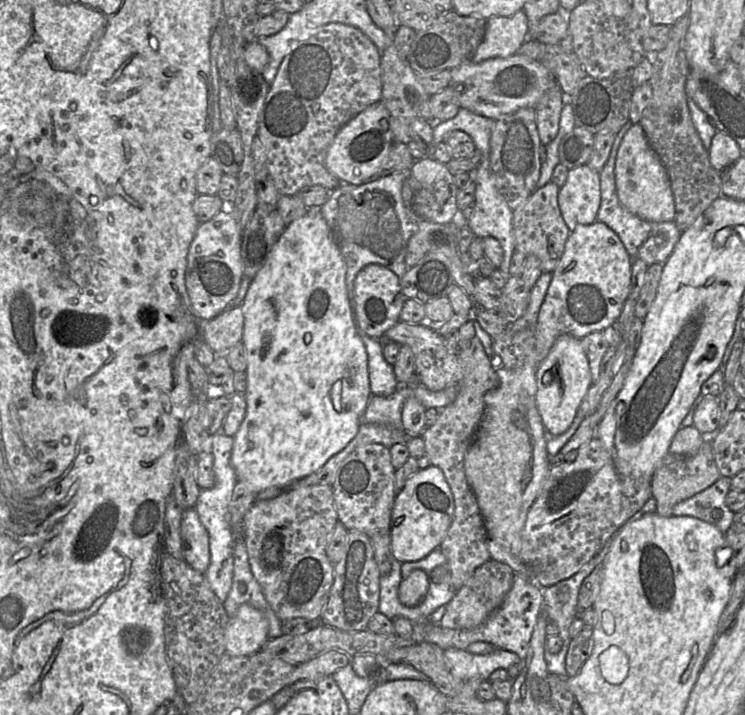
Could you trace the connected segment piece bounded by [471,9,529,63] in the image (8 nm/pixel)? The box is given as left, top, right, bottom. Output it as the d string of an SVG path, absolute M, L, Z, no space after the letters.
M523 9L510 16L491 17L487 19L484 39L471 60L480 63L490 58L512 56L528 37L528 20Z

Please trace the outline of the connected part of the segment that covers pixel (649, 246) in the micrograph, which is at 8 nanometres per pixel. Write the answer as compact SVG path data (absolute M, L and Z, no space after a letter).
M628 120L616 133L609 157L600 174L601 203L597 213L597 220L605 223L621 239L627 253L632 259L641 259L648 266L654 263L663 264L667 261L674 250L682 231L680 231L674 221L651 222L644 220L631 213L619 200L615 186L615 162L616 154L625 133L631 127L632 122Z

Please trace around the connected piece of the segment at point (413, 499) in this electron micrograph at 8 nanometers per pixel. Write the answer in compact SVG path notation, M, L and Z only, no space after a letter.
M434 465L410 476L396 495L391 512L391 552L401 564L418 561L439 548L452 523L454 498L442 470Z

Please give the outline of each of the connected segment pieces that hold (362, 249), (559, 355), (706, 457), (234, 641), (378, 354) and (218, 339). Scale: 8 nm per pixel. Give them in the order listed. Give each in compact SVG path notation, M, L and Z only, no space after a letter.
M397 171L360 185L340 183L321 207L308 207L320 210L345 261L347 294L356 325L354 280L358 272L367 264L380 264L394 272L400 282L408 270L405 264L407 244L418 227L402 198L407 177L408 171Z
M570 334L557 337L536 372L536 402L548 435L558 436L571 426L577 410L592 384L588 357L581 339Z
M708 439L702 443L698 452L692 456L677 455L668 452L651 479L651 495L656 500L656 513L662 517L671 516L672 509L677 503L707 489L720 477L711 442Z
M243 603L225 629L225 654L246 656L262 649L269 640L268 620L258 609Z
M358 325L357 329L367 352L371 393L382 397L390 396L396 391L398 382L393 365L383 357L383 344L389 341L384 338L369 337L360 330Z
M230 306L203 324L203 339L216 354L225 354L242 341L244 315L241 306Z

